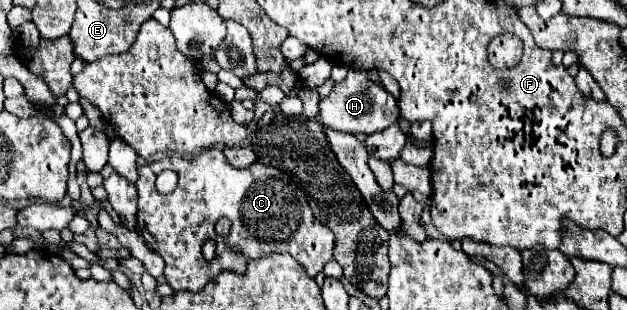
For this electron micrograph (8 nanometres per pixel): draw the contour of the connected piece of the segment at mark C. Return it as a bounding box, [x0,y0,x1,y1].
[135,148,333,290]

